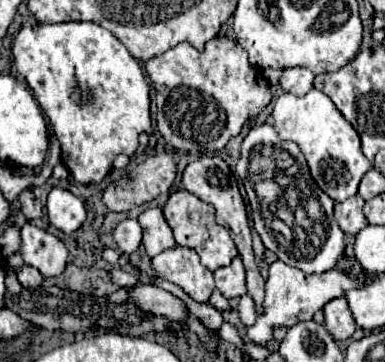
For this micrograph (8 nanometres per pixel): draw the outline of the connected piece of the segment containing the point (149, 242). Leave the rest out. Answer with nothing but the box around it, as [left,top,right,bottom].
[138,208,174,258]

